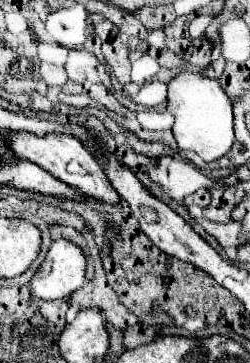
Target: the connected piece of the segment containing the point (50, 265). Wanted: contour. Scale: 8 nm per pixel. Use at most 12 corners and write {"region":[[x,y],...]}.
{"region":[[67,239],[51,243],[31,293],[69,299],[87,281],[87,257]]}

